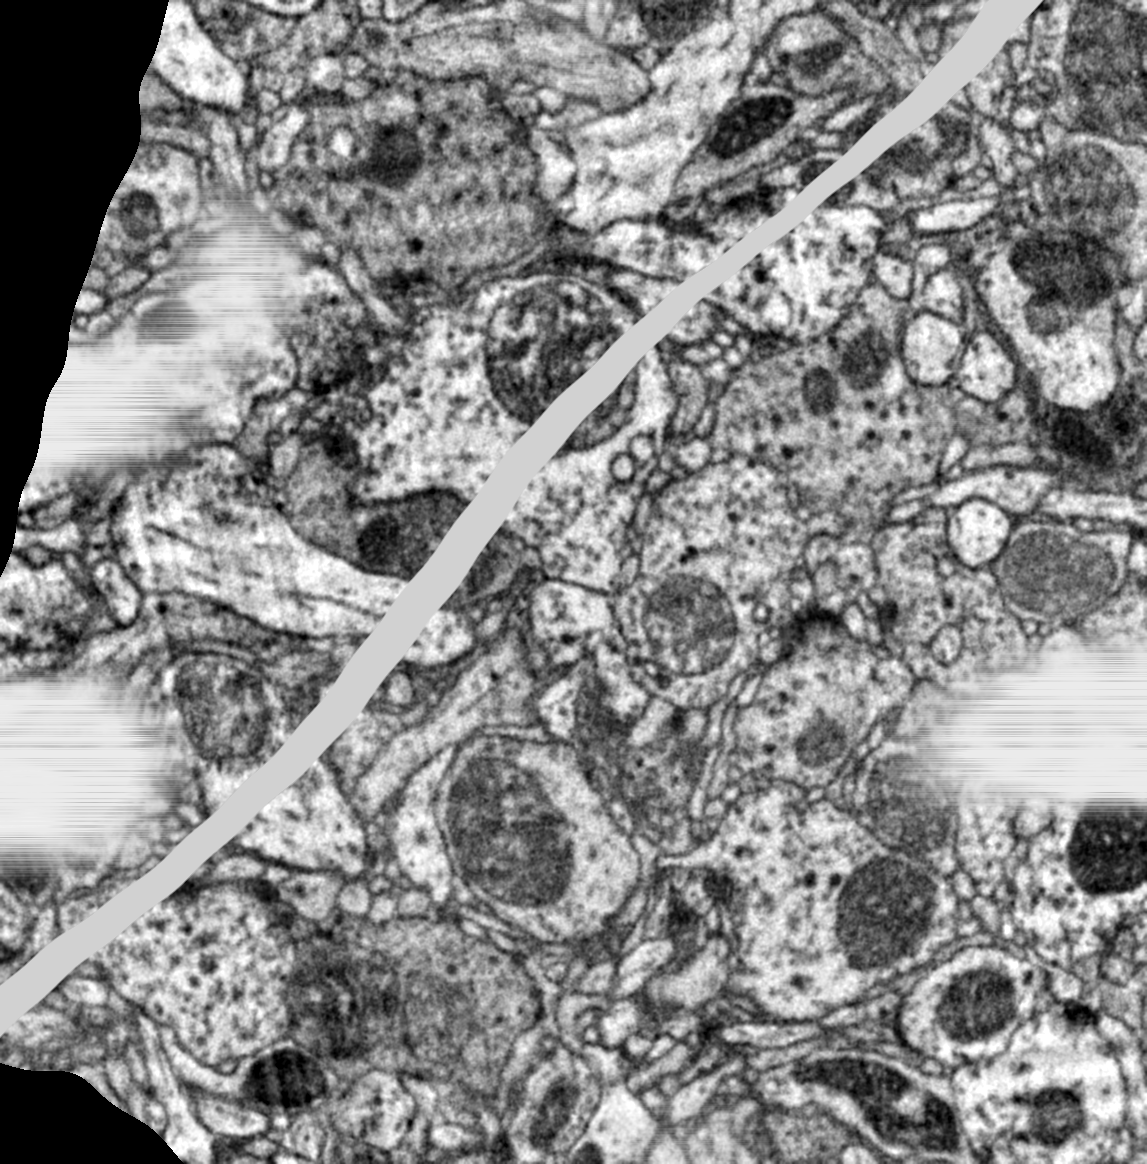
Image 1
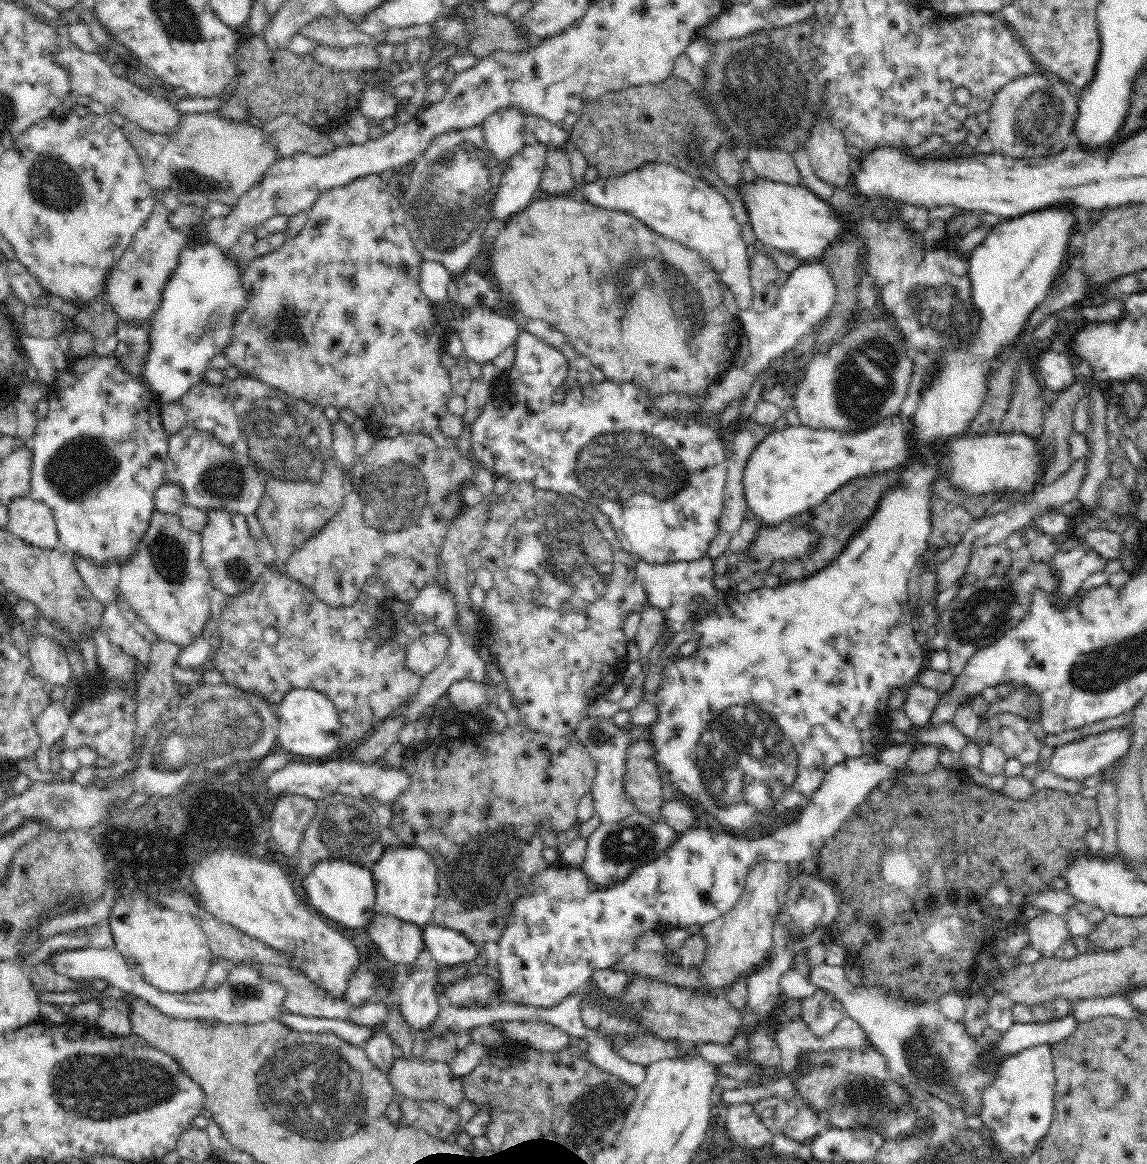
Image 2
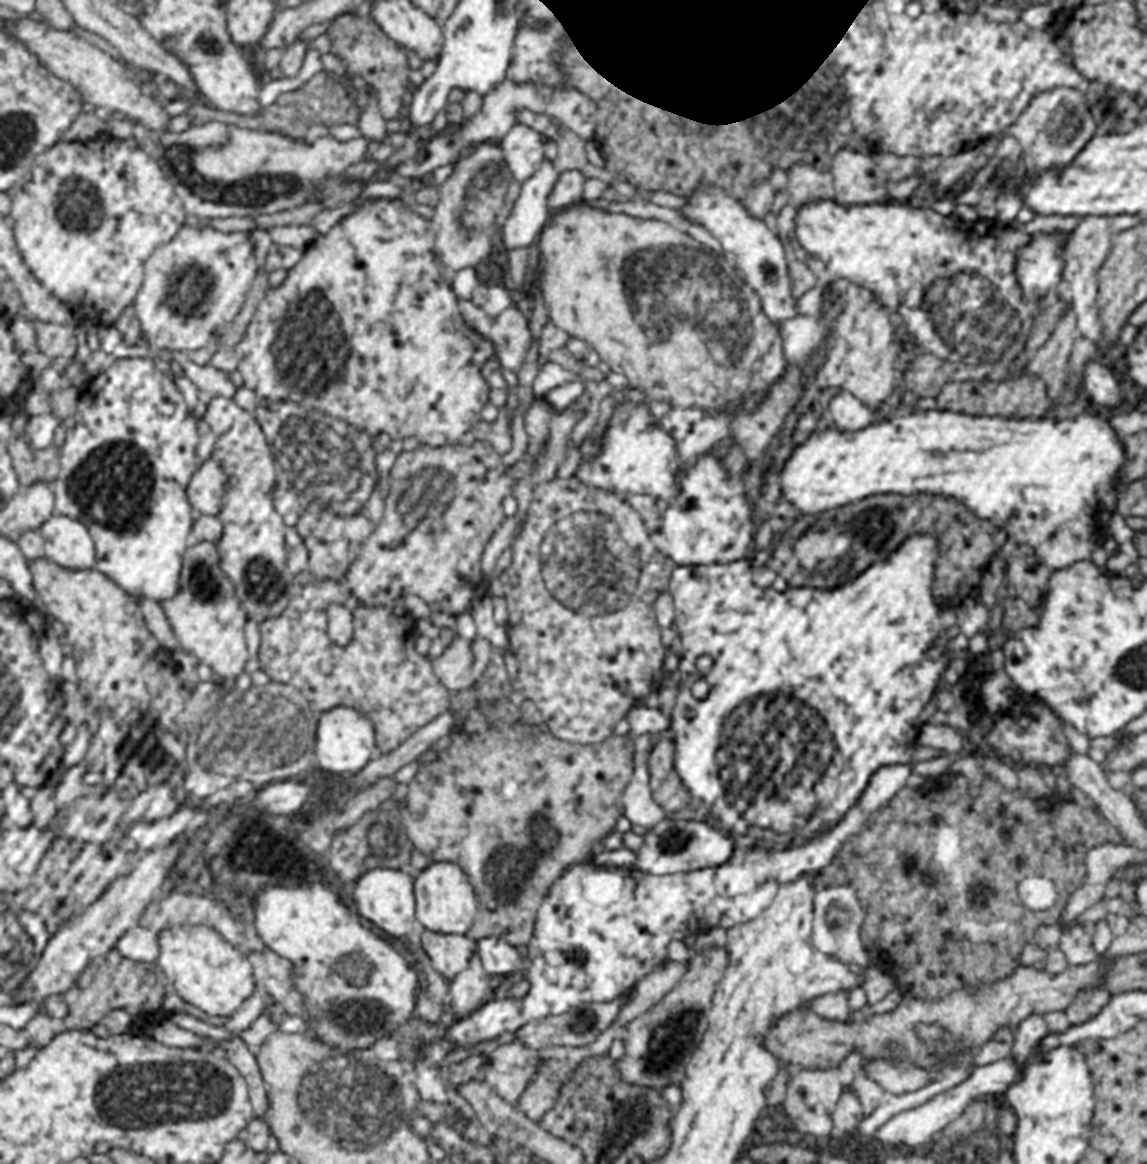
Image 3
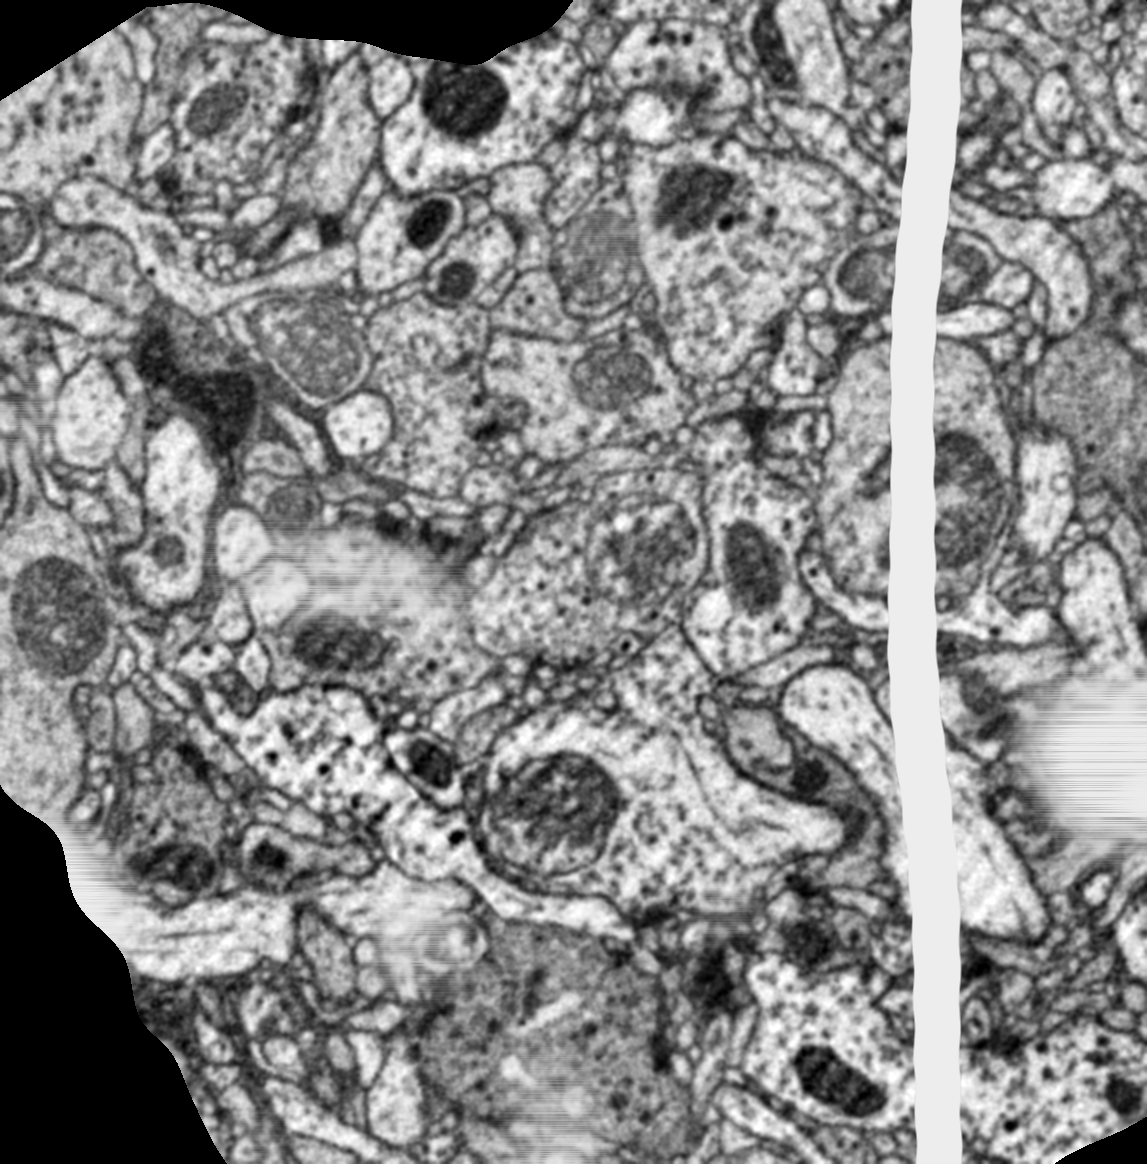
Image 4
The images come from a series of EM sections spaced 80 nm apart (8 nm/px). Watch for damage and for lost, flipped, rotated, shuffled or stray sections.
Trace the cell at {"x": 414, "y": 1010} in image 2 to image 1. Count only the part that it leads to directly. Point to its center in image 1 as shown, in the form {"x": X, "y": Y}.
{"x": 929, "y": 258}

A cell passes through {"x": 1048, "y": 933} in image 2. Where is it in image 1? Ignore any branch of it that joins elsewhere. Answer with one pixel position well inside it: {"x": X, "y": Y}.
{"x": 326, "y": 72}

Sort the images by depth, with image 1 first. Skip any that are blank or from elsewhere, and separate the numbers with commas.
1, 3, 4, 2

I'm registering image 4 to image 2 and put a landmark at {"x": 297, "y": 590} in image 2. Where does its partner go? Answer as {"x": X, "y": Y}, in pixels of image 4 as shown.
{"x": 473, "y": 344}

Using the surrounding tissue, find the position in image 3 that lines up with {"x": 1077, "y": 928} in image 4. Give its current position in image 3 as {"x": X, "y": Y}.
{"x": 1117, "y": 412}

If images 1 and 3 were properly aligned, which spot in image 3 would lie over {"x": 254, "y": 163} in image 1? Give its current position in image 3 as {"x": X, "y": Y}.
{"x": 1111, "y": 842}

